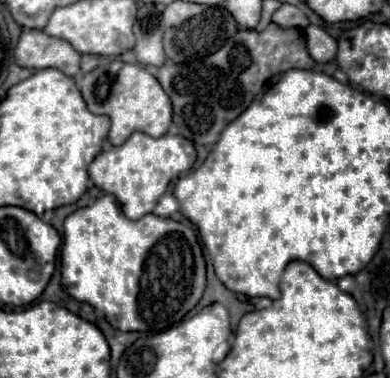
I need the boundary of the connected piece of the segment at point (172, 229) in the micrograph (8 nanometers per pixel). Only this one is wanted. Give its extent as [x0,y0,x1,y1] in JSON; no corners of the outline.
[61,195,205,331]

